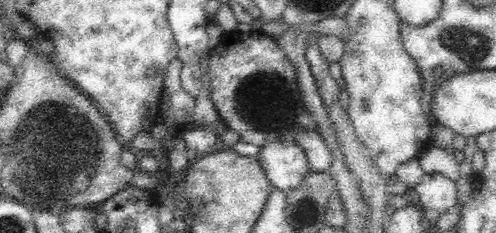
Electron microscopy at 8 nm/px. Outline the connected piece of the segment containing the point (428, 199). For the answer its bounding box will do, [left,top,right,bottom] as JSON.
[415,174,458,213]

